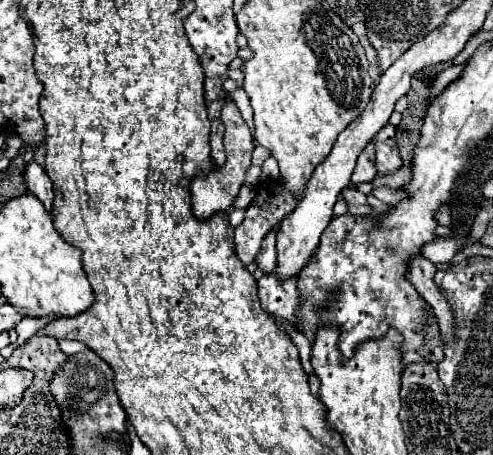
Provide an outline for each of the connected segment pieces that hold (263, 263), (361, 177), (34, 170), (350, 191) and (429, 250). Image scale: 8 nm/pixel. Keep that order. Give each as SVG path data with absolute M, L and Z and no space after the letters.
M277 229L269 231L269 235L263 239L261 251L259 251L257 259L255 259L263 273L271 273L277 267L277 247L275 247L275 243L277 243Z
M369 143L369 145L361 151L361 155L359 155L359 159L357 159L355 171L353 171L353 175L351 175L351 183L353 183L353 185L359 185L359 183L363 183L363 181L373 181L375 175L377 175L377 169L375 169L375 147L373 147L373 143Z
M35 159L25 165L25 185L33 195L37 195L41 199L45 209L51 211L51 205L53 205L51 187L53 187L53 183L51 183L47 171L43 169L43 165L39 165Z
M345 187L341 191L341 197L347 203L351 215L373 215L373 209L367 205L367 197L355 187Z
M467 236L453 237L453 239L437 237L435 243L429 243L429 245L423 247L423 255L425 255L429 261L433 261L435 265L439 265L439 263L449 263L466 240Z

